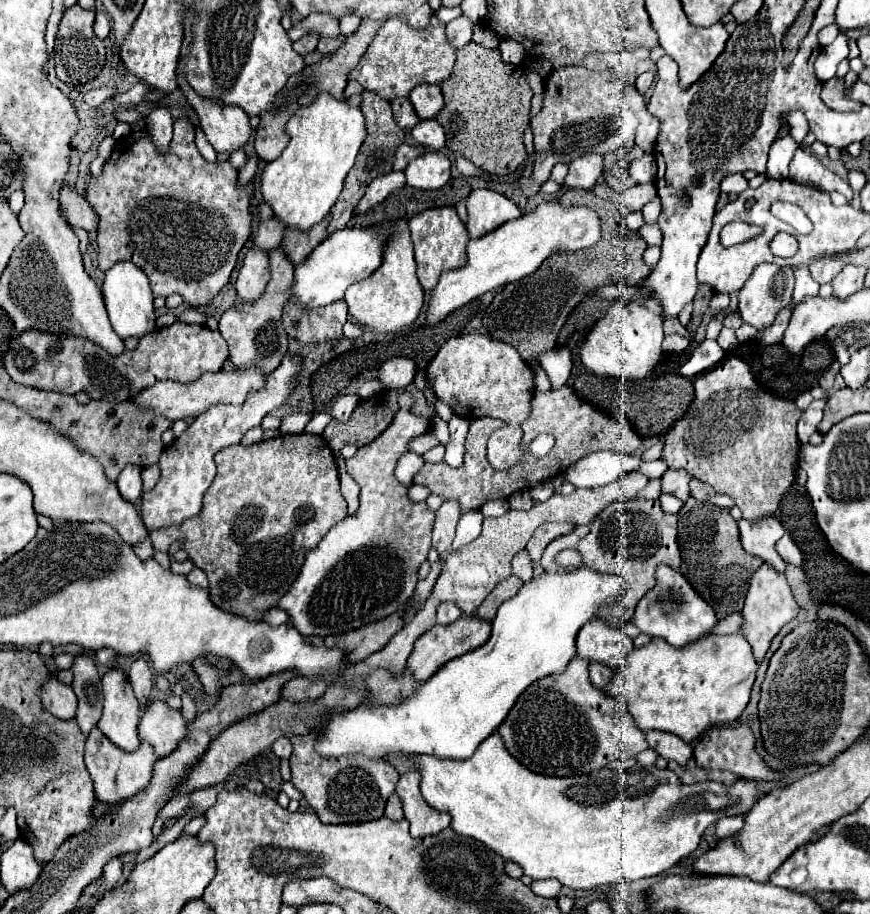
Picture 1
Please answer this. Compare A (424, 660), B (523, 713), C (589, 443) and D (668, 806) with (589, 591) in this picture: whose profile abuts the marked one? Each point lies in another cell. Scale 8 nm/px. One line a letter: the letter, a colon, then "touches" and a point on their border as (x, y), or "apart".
A: touches (461, 655)
B: touches (529, 685)
C: apart
D: touches (452, 758)

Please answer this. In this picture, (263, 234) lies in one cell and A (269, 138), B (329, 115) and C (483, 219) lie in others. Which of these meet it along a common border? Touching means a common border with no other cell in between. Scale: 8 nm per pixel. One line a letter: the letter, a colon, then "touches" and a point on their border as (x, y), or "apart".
A: apart
B: touches (280, 221)
C: apart

